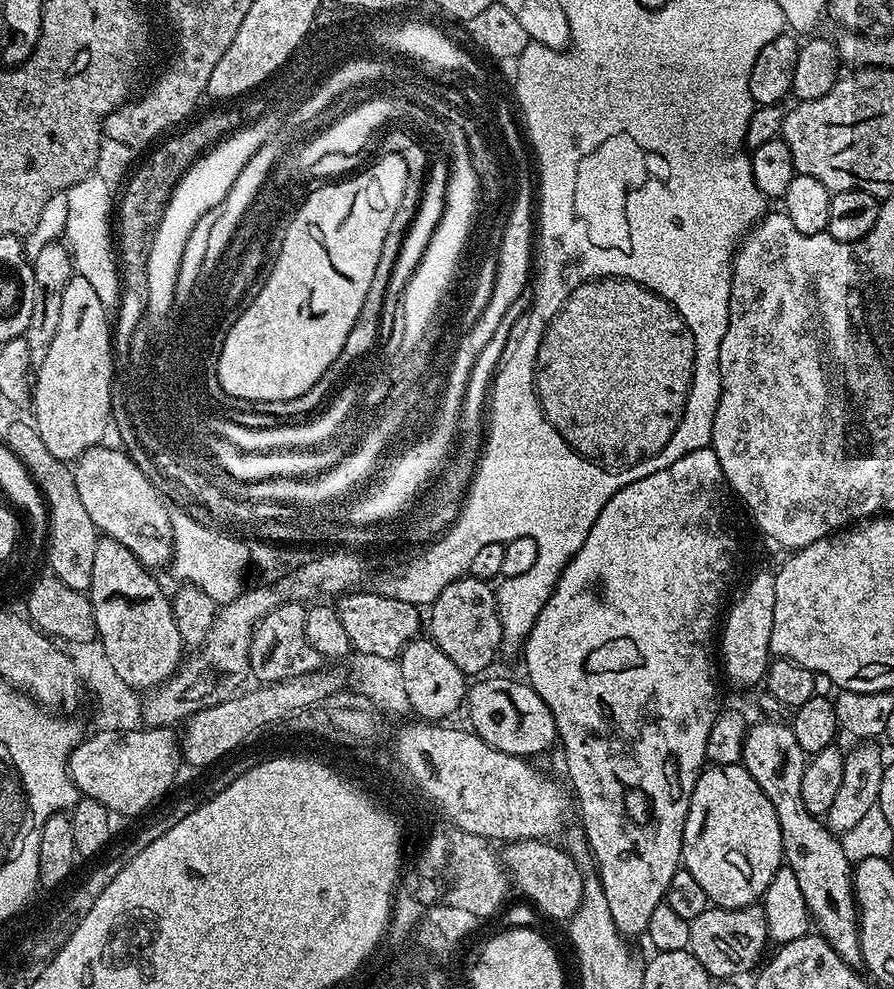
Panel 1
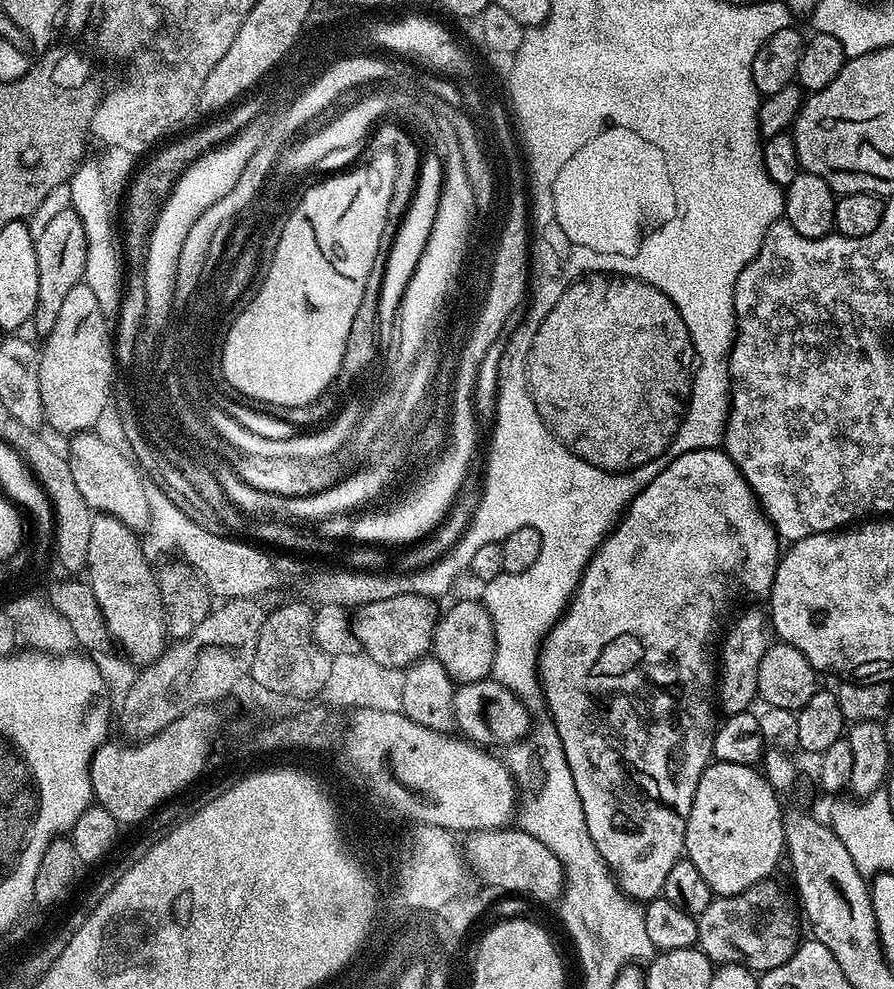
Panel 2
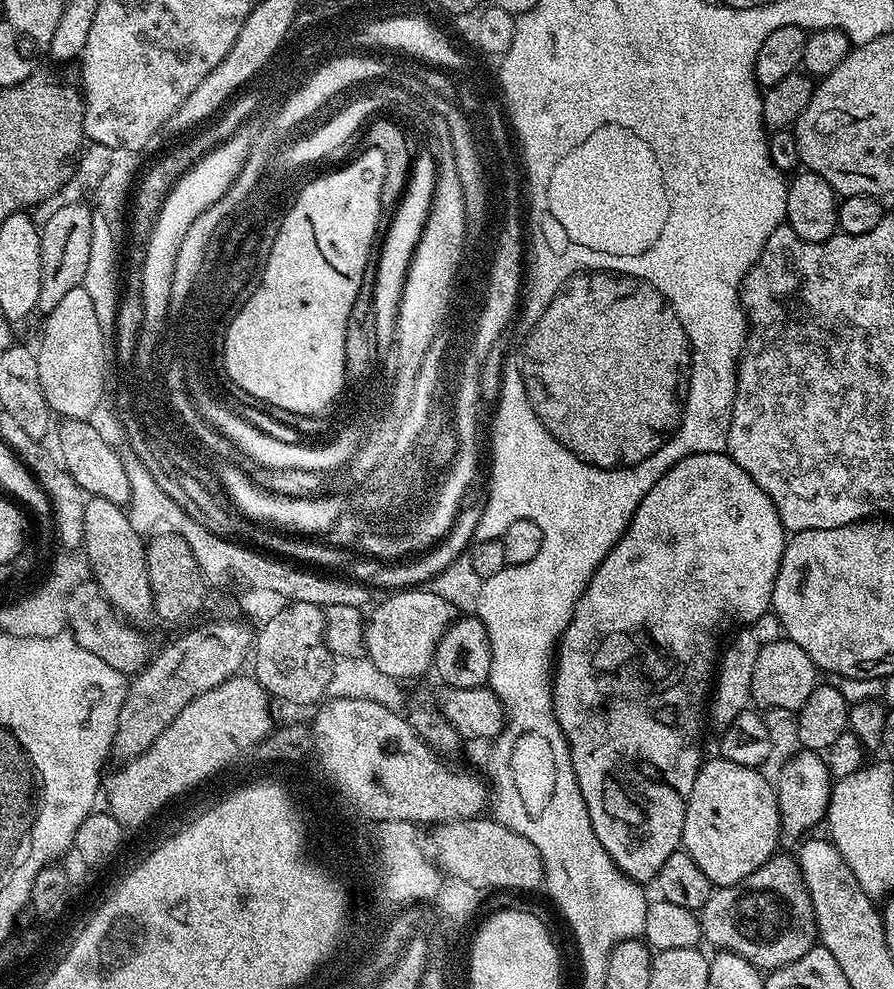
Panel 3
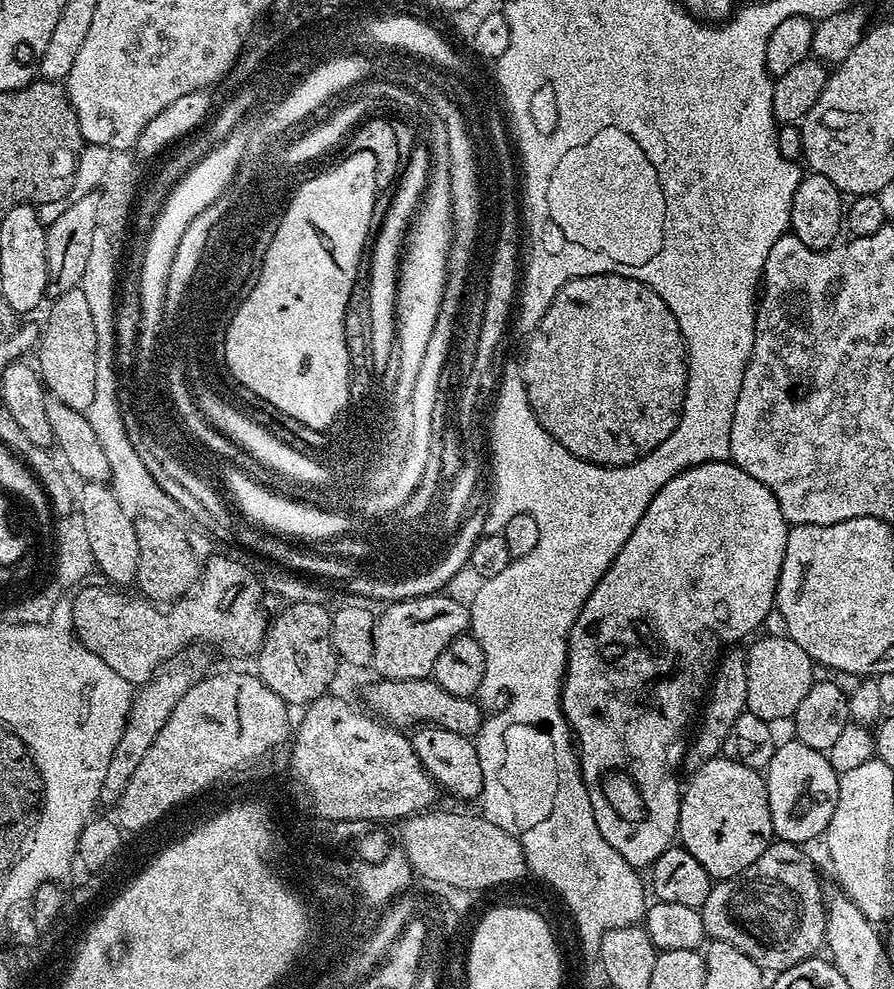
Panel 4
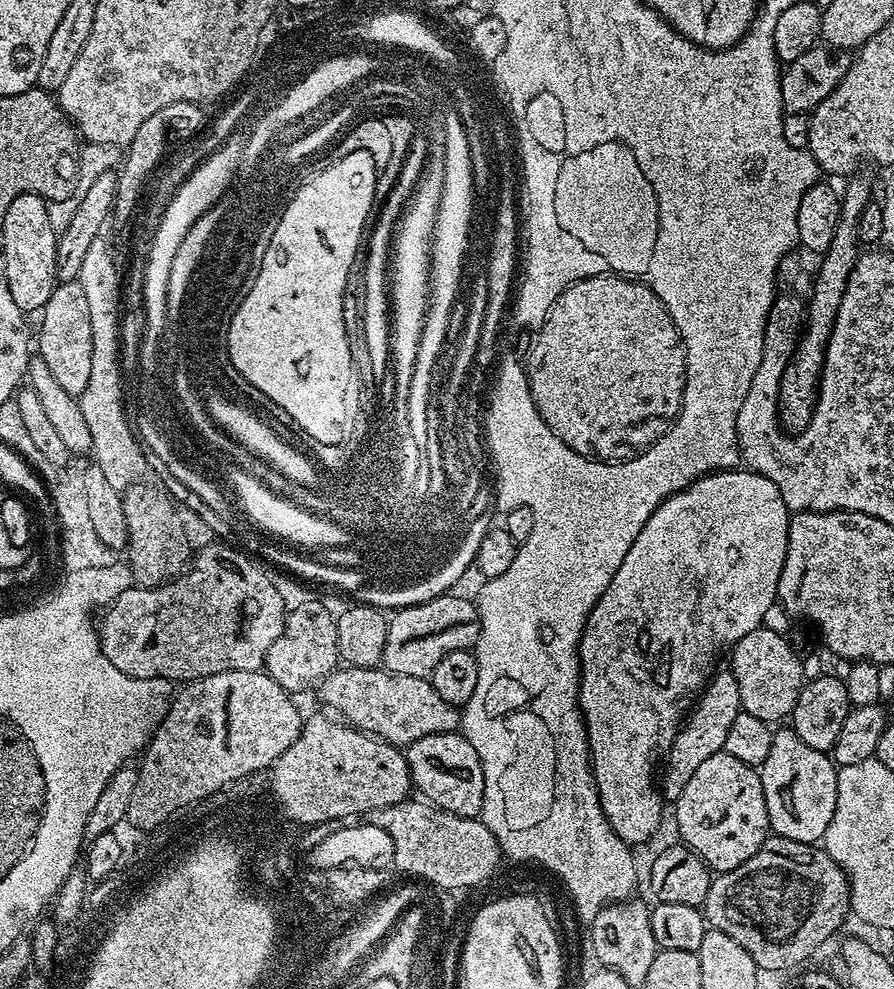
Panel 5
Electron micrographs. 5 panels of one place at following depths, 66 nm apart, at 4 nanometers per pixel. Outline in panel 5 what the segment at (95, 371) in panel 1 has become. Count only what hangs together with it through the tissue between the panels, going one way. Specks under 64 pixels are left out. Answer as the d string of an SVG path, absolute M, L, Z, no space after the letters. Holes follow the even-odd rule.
M79 279L57 283L54 294L50 294L50 302L46 302L38 319L40 319L38 356L50 366L55 381L66 390L66 394L74 395L84 387L90 358L93 355L92 335L88 333L90 309L86 307L86 294L82 291Z

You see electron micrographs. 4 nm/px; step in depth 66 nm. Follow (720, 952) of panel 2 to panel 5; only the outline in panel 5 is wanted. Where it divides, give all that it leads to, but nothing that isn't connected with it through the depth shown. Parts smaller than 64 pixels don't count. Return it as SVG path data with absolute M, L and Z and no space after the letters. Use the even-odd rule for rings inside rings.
M772 834L769 835L768 839L762 842L762 846L760 847L760 849L758 849L757 852L753 854L753 856L751 856L750 858L746 858L746 862L742 862L742 866L738 866L737 868L735 868L734 870L730 870L729 872L719 873L719 875L717 875L715 879L713 879L712 885L710 886L710 890L708 891L708 893L706 894L706 898L704 899L702 905L702 911L704 914L705 921L707 921L707 923L711 925L711 927L715 929L715 931L721 932L722 934L726 934L730 938L734 938L734 942L738 942L738 946L742 946L742 950L746 950L746 954L750 954L750 958L754 958L754 962L756 963L757 969L764 971L765 968L765 970L768 972L788 972L791 970L791 968L797 967L796 969L799 969L801 966L804 966L804 965L799 966L799 964L806 963L807 960L810 959L811 956L814 955L815 952L818 951L819 948L822 947L823 944L826 943L827 940L830 939L831 936L834 935L835 932L838 931L840 927L843 926L844 919L846 918L849 919L851 902L852 902L852 885L849 884L848 882L847 874L844 873L843 868L840 867L840 864L836 862L834 858L830 858L830 854L828 852L825 852L823 847L813 846L811 844L803 844L802 842L798 842L798 841L790 841L788 838L784 838Z

